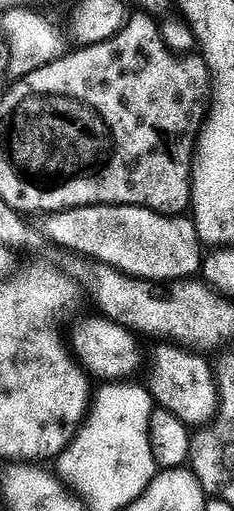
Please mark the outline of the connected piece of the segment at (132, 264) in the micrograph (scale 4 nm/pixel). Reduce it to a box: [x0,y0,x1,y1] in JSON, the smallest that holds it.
[45,205,203,283]

